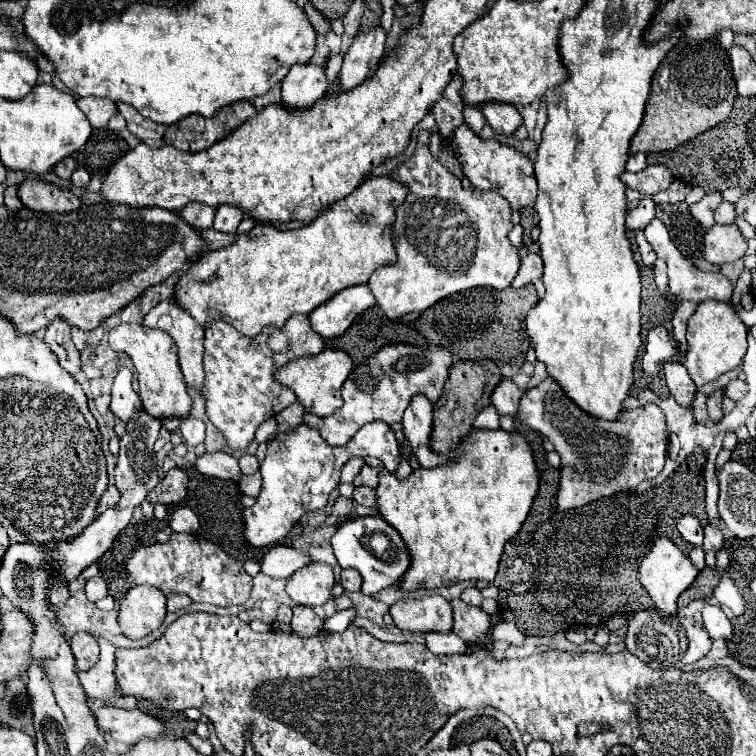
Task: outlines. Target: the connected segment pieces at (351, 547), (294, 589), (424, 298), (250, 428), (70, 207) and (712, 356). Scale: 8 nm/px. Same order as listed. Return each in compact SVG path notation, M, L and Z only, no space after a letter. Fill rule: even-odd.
M367 516L367 518L349 518L343 524L337 526L337 532L331 538L331 546L335 552L335 558L339 562L341 568L355 568L361 576L363 576L363 586L361 592L363 594L375 594L381 588L393 586L399 582L399 578L403 576L403 572L409 568L409 552L405 548L405 542L401 540L401 536L397 534L397 530L393 530L393 526L389 526L381 516ZM375 532L383 532L389 538L389 558L377 558L371 554L369 548L369 540Z
M311 562L305 568L293 572L287 580L287 594L295 604L319 606L331 600L333 568L325 562Z
M419 132L417 138L417 152L411 160L403 162L391 176L409 186L409 196L403 206L397 208L395 228L393 228L393 242L397 250L397 262L391 266L383 266L375 270L369 278L369 288L377 298L377 304L385 312L387 318L395 320L409 312L423 312L435 302L469 288L489 286L503 290L511 286L513 276L519 270L519 252L509 242L507 234L513 228L511 222L511 206L509 202L499 196L497 192L477 190L475 186L463 188L461 180L453 176L443 164L439 164L433 154L429 152L429 132Z
M301 314L291 316L282 328L267 326L257 338L245 338L227 322L213 320L205 328L203 344L203 366L207 372L203 392L207 396L207 416L233 450L245 450L253 442L255 430L265 420L295 402L293 390L275 382L275 370L293 358L319 354L325 346L323 338L311 329L308 317Z
M31 178L17 186L17 194L21 194L21 202L27 208L37 212L73 212L81 206L81 200L71 190Z
M705 300L687 322L687 352L683 366L697 388L717 380L721 374L737 368L747 352L747 326L739 320L733 306L719 300Z

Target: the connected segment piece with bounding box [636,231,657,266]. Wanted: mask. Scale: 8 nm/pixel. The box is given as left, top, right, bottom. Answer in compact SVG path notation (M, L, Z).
M642 231L636 232L636 242L643 264L645 264L645 266L653 266L653 262L655 262L657 256L651 245L647 242Z

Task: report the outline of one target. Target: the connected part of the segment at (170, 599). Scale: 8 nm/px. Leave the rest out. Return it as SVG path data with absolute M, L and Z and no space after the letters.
M169 594L167 596L167 612L177 612L181 608L187 608L191 604L191 598L185 594Z

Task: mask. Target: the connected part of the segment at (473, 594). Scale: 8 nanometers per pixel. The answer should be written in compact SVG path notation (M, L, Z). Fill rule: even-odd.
M471 586L471 588L463 590L463 594L461 594L461 600L463 600L465 604L469 604L469 606L481 606L481 602L483 602L483 596L481 596L481 592L479 592L475 586Z

